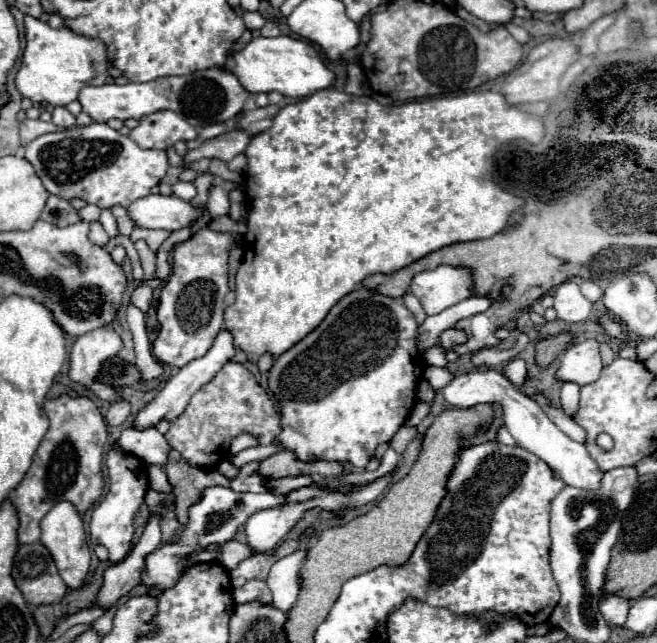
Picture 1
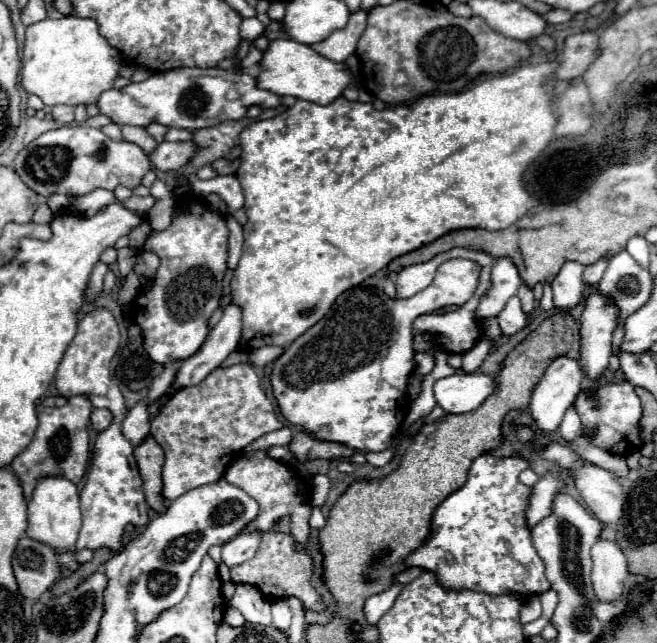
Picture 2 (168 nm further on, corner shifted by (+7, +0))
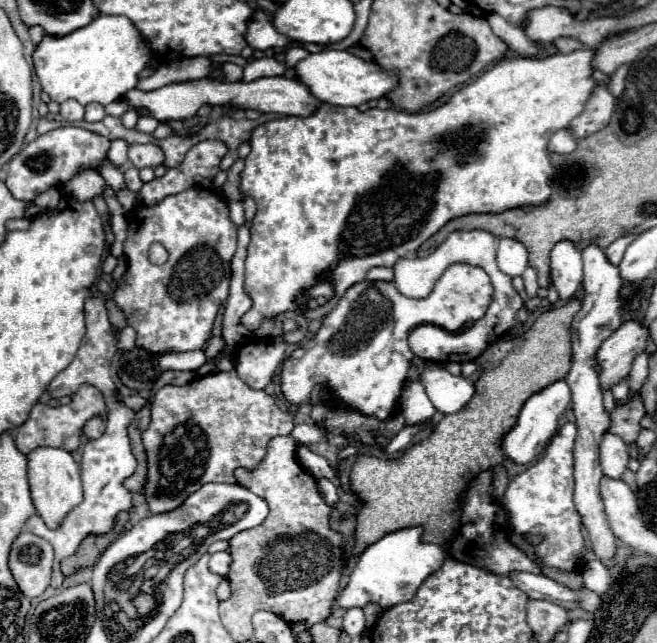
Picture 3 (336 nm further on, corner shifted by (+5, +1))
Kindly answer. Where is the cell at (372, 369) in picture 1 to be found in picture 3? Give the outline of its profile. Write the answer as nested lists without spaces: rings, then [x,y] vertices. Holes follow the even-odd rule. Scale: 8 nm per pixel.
[[[452,263],[436,281],[434,293],[424,299],[402,297],[394,283],[360,281],[342,295],[336,309],[322,321],[318,333],[306,341],[306,347],[294,349],[284,361],[280,373],[282,393],[292,405],[304,405],[314,401],[314,389],[320,387],[328,393],[326,403],[330,407],[350,409],[386,421],[398,409],[406,373],[414,357],[408,347],[410,329],[432,323],[448,331],[458,331],[486,313],[490,295],[488,273],[468,263]]]

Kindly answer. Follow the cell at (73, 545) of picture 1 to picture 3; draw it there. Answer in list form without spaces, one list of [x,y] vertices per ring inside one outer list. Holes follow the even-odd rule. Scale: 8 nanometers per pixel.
[[[52,447],[34,449],[28,455],[28,481],[30,481],[30,493],[32,493],[34,507],[38,515],[44,519],[48,529],[58,529],[64,517],[78,503],[82,503],[82,485],[80,485],[78,465],[72,459],[72,455],[62,449],[52,449]]]

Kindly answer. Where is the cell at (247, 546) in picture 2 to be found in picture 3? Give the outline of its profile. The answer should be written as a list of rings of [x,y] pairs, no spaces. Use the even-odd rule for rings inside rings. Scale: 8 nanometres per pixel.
[[[220,551],[220,553],[214,553],[212,559],[210,559],[210,569],[214,573],[218,573],[220,577],[226,577],[228,571],[230,571],[230,563],[232,563],[232,555],[228,551]]]

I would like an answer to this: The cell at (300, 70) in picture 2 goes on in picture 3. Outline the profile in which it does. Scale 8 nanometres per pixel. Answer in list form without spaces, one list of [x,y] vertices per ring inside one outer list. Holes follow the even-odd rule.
[[[330,49],[322,53],[312,53],[306,59],[296,63],[294,73],[296,73],[296,79],[304,83],[316,99],[330,105],[342,105],[342,107],[350,107],[350,105],[358,107],[372,99],[380,99],[398,85],[398,77],[394,73],[384,73],[382,69],[378,69],[374,61],[358,59],[347,49]]]

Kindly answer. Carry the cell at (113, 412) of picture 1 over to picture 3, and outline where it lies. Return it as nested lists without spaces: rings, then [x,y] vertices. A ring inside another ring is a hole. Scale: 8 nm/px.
[[[92,417],[86,425],[84,425],[84,435],[88,439],[98,439],[102,433],[106,431],[106,419],[104,417]]]

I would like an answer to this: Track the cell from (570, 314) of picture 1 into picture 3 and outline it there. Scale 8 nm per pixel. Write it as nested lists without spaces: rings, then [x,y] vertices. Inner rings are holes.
[[[560,241],[552,253],[552,283],[560,299],[570,299],[582,283],[582,253],[570,241]]]

